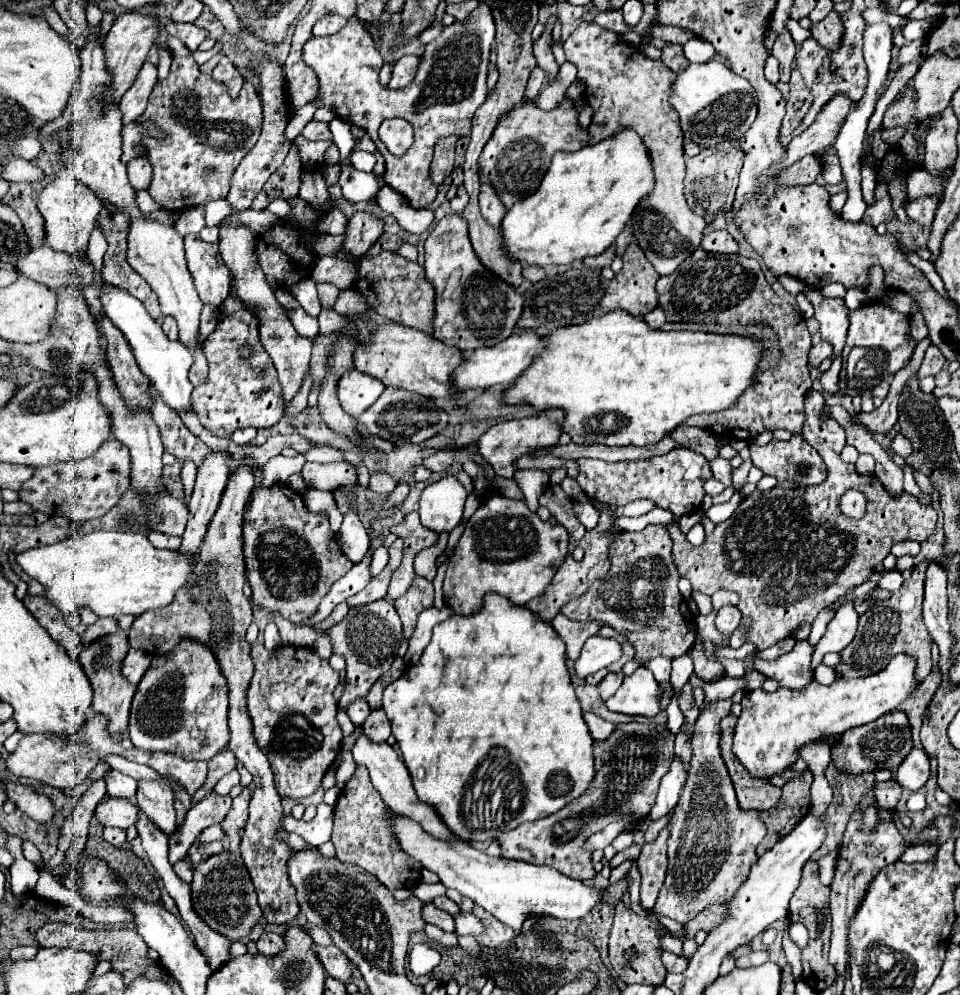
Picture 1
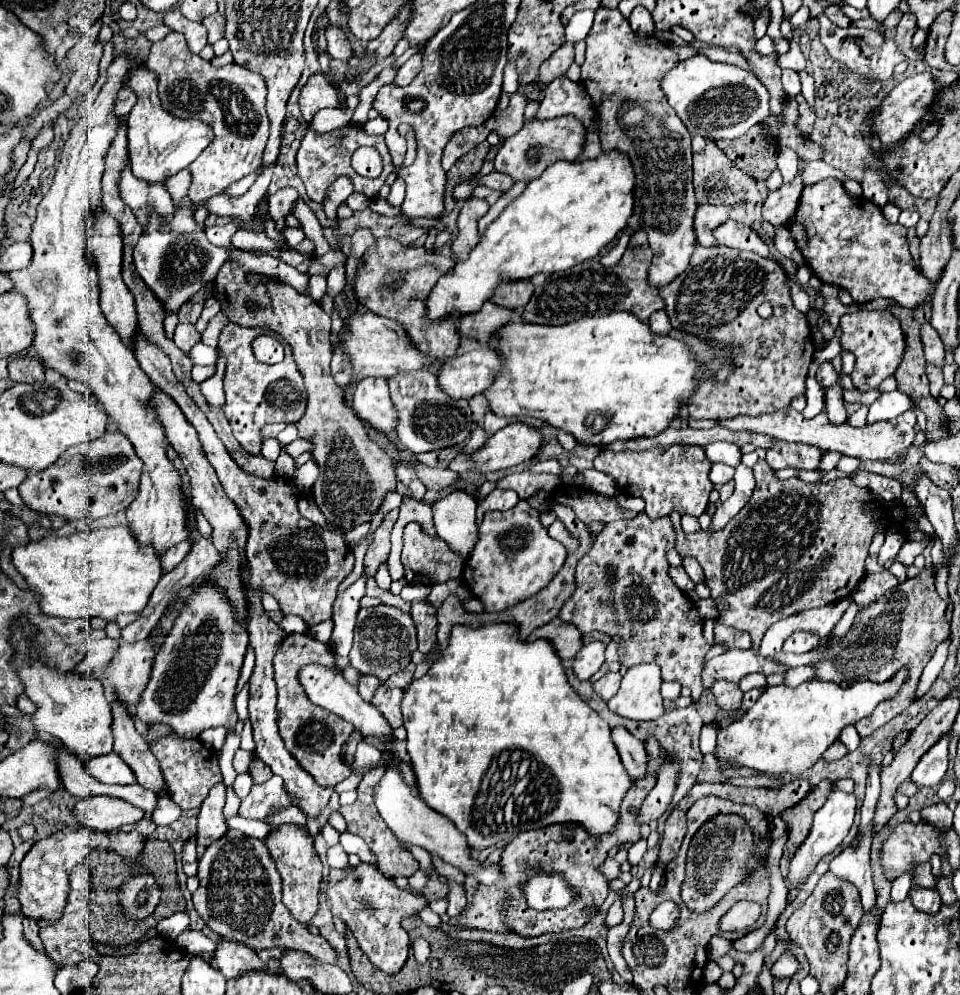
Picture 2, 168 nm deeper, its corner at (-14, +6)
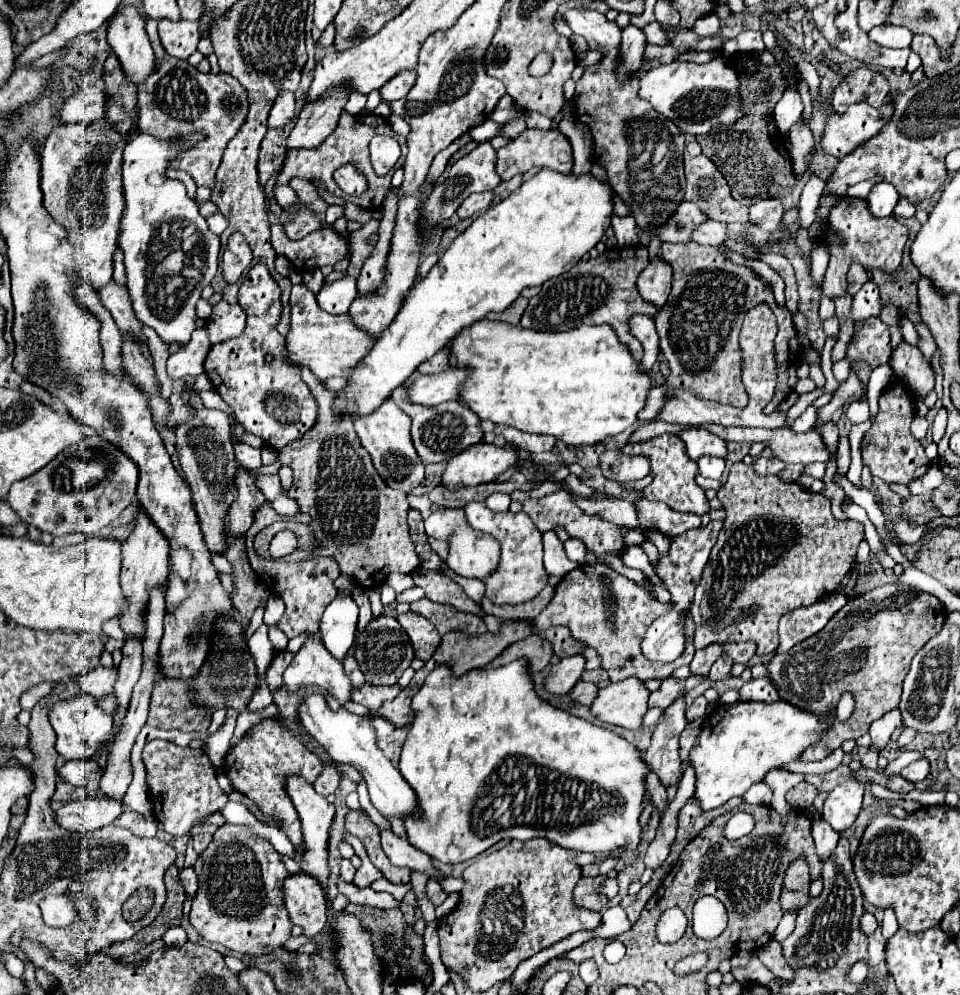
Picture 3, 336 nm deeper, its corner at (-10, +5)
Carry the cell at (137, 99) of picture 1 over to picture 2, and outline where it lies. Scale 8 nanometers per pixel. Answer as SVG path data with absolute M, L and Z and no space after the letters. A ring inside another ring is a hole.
M130 88L122 90L122 96L118 96L118 104L116 104L116 112L118 112L118 116L126 116L126 114L134 108L136 100L138 100L138 96L136 96L134 90L130 90Z

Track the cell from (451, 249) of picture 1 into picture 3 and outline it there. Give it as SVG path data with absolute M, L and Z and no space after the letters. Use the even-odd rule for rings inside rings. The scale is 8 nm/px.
M492 191L470 195L470 197L464 199L464 203L458 207L458 217L460 217L460 219L468 219L468 217L472 217L472 215L478 213L478 211L488 209L488 207L492 205L492 199L494 199L494 193L492 193Z

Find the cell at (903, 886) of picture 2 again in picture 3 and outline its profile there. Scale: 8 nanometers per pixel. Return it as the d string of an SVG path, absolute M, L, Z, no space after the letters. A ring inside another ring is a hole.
M885 909L881 924L882 934L886 940L891 938L899 928L893 909Z

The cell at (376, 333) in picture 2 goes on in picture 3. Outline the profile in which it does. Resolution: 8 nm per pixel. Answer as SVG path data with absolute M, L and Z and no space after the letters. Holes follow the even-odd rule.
M296 285L296 293L290 293L290 333L286 335L286 361L294 367L308 367L318 379L344 377L354 369L362 355L374 345L372 337L358 333L354 323L346 315L330 315L316 303L316 295L304 285Z

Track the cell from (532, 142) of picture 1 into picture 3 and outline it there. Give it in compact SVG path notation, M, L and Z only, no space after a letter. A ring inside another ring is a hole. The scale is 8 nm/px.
M526 129L520 137L516 137L510 145L498 149L498 161L496 161L496 173L500 175L502 181L512 179L516 173L526 173L532 167L548 167L552 171L570 175L572 173L572 149L566 137L558 129Z

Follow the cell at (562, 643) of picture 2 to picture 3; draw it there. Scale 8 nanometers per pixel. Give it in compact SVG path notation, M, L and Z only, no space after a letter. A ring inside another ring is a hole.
M530 635L522 641L508 645L484 669L494 669L494 667L502 667L502 665L516 661L516 659L526 659L526 663L530 663L528 673L536 673L536 671L542 671L550 663L550 657L552 657L552 645L544 639L540 639L538 635Z

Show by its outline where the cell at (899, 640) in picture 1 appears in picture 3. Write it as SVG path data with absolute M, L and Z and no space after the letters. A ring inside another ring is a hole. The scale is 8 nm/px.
M892 583L848 601L816 637L808 637L786 653L776 653L766 669L782 701L818 717L834 711L846 691L852 693L856 701L852 717L844 723L834 721L814 745L802 751L800 761L822 761L846 739L858 739L868 731L872 721L896 709L912 657L942 629L944 619L944 607L934 595ZM886 639L900 641L898 657L890 653Z

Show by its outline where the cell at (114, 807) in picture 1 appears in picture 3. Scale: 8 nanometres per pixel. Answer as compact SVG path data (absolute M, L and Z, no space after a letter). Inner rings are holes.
M106 799L68 801L60 809L56 809L56 823L66 831L88 833L110 825L122 811L124 805L120 801Z

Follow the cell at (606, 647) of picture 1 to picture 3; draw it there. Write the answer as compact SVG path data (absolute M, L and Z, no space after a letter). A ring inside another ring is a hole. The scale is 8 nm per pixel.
M582 655L564 657L544 677L544 687L552 695L566 695L578 683L578 679L580 679L582 673L584 673L584 657Z

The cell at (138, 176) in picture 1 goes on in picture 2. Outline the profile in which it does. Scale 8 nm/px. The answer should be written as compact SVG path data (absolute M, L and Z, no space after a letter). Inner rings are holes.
M180 170L174 176L170 176L170 178L164 180L164 188L170 192L170 196L172 196L174 202L178 202L180 198L186 196L188 186L190 186L190 172L186 172L186 170Z

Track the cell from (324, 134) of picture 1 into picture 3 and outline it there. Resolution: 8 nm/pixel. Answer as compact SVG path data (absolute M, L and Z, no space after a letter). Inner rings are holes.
M282 91L282 93L276 95L276 99L272 103L272 109L270 109L270 115L268 115L268 125L270 127L284 125L294 115L296 115L296 109L294 109L294 93L292 91Z

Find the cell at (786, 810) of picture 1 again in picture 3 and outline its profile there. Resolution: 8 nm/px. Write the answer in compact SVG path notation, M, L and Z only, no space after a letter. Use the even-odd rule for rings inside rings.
M802 857L798 861L794 861L790 865L790 869L786 871L786 879L784 879L784 887L782 887L782 895L780 895L780 903L782 903L782 911L798 911L808 903L808 887L810 887L810 875L808 875L808 865L802 861Z

